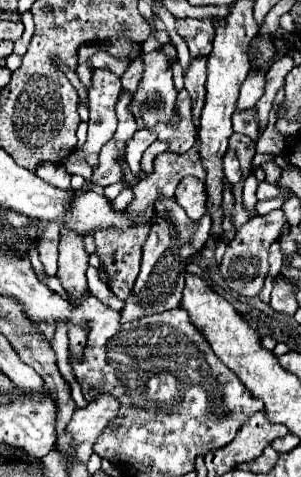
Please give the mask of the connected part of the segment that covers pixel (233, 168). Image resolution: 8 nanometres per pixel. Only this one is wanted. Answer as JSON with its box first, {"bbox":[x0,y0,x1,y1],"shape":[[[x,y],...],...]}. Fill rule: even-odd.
{"bbox":[224,150,240,184],"shape":[[[228,150],[224,156],[224,172],[226,172],[226,180],[230,184],[236,184],[240,180],[240,164],[238,164],[234,150]]]}

